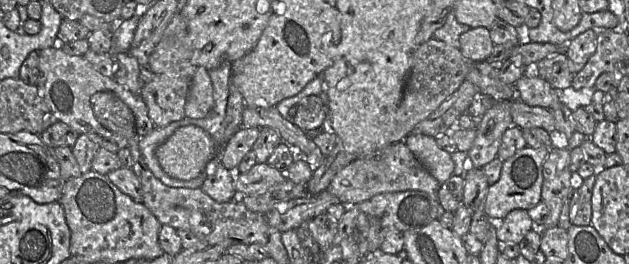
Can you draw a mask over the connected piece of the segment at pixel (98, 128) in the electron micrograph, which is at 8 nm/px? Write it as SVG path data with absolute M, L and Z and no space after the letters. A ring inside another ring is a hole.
M59 45L39 51L37 88L50 113L57 121L67 124L79 135L87 135L100 148L110 152L117 154L120 149L127 147L127 140L104 128L97 121L90 101L95 93L102 91L115 93L133 112L136 121L136 133L139 137L146 136L155 128L141 95L133 94L117 83L114 78L106 77L99 73L83 56L66 54Z

